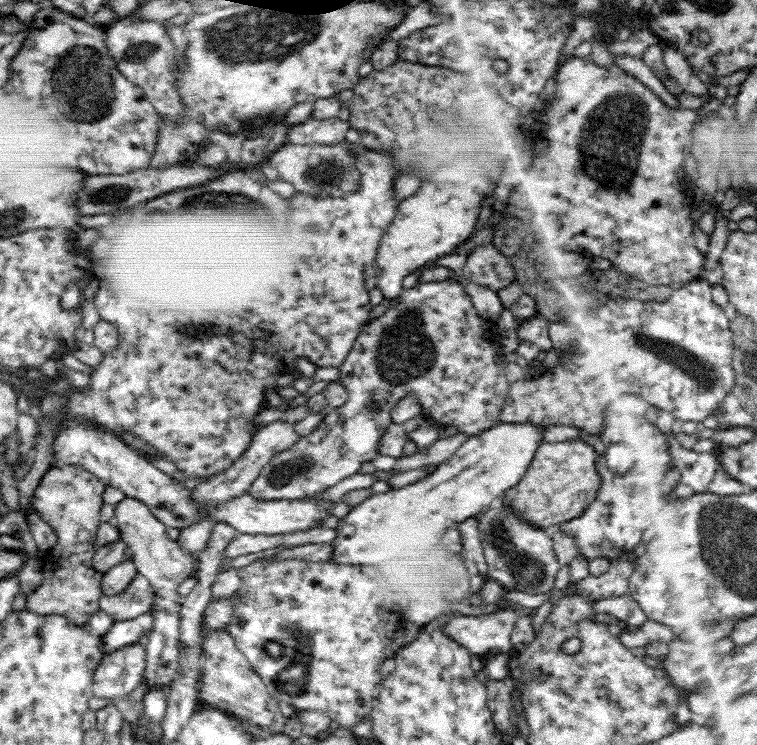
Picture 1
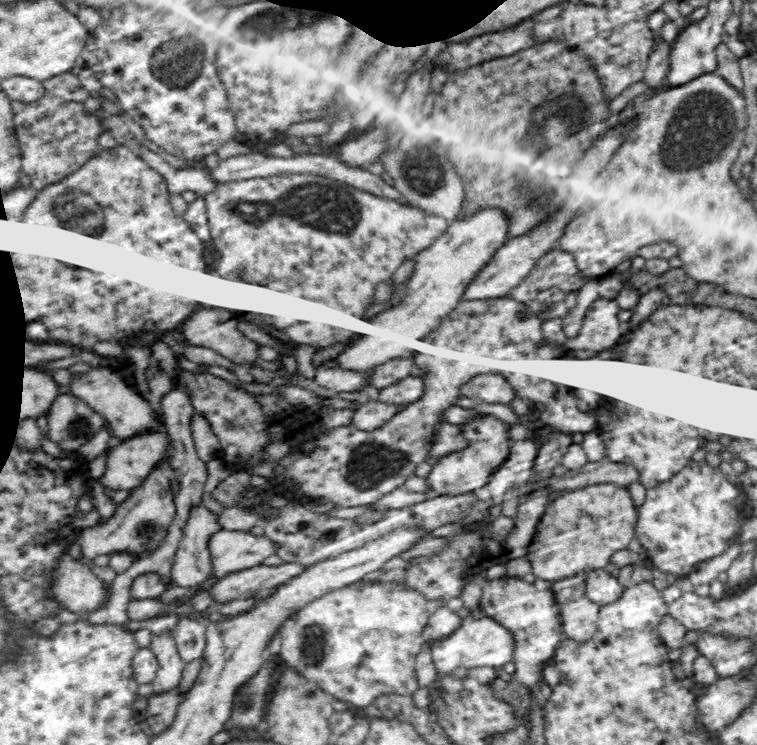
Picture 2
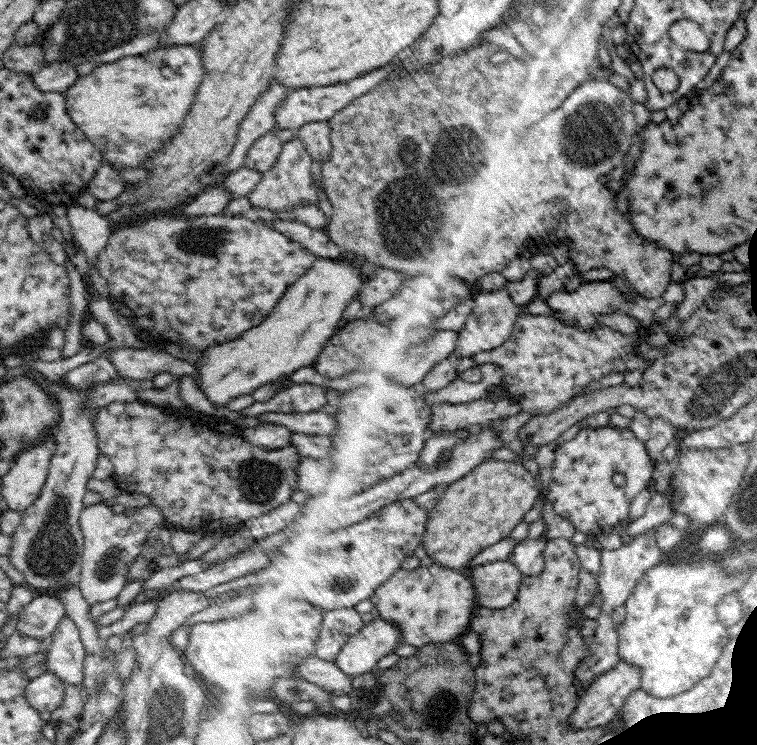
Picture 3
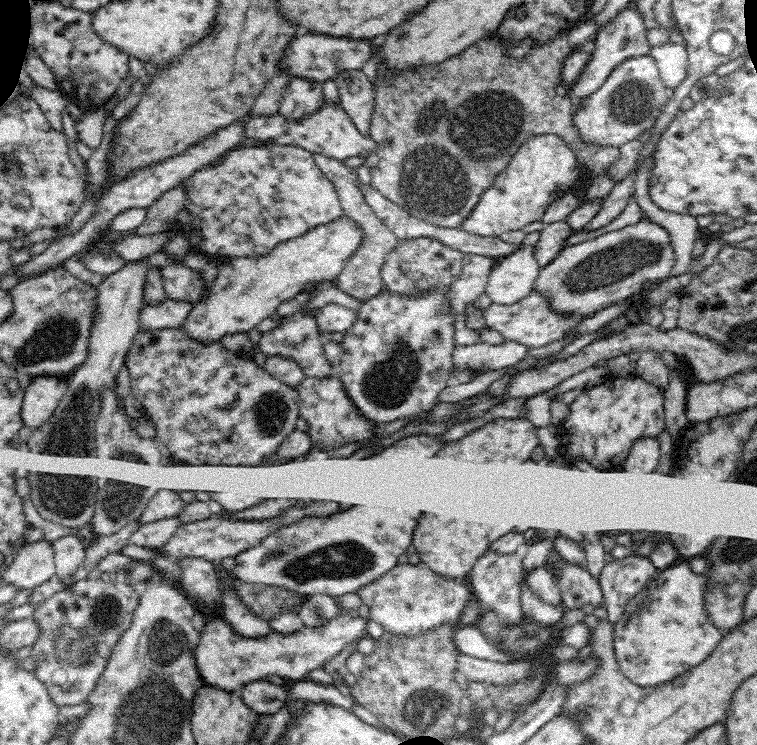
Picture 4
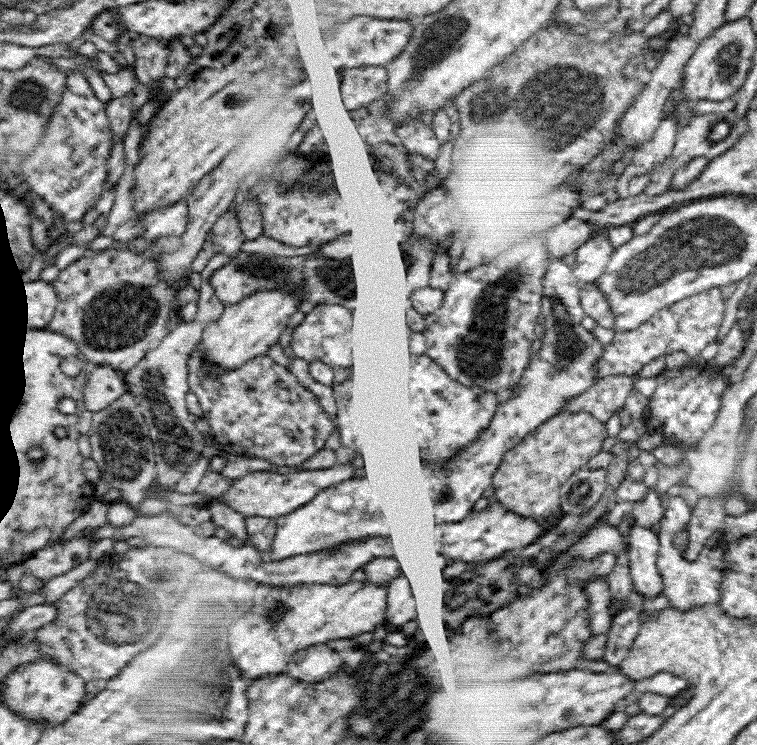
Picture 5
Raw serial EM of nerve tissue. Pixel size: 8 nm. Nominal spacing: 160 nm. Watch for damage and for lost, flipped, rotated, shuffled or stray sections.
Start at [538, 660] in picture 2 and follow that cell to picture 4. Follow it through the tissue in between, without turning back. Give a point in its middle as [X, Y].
[410, 600]

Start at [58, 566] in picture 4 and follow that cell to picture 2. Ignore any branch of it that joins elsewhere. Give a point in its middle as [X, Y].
[171, 670]

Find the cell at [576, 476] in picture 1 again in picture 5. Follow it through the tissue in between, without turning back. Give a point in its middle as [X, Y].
[529, 479]

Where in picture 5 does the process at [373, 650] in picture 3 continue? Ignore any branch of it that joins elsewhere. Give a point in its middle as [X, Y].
[284, 620]

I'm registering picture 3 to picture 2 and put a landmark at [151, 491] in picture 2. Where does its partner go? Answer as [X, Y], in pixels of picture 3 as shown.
[55, 514]

